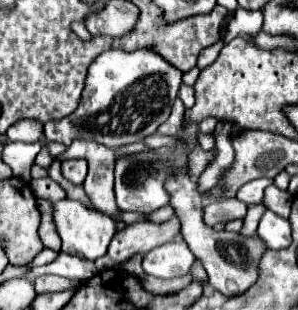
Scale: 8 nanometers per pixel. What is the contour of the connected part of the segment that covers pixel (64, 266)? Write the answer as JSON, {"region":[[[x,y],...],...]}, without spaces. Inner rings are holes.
{"region":[[[60,253],[58,259],[52,261],[50,265],[34,267],[34,271],[32,271],[30,275],[26,275],[26,279],[34,281],[34,277],[46,275],[46,273],[60,275],[60,277],[68,277],[68,279],[76,279],[76,281],[84,283],[86,279],[90,279],[92,275],[96,275],[98,269],[94,267],[92,261],[86,261],[86,259],[80,259],[80,257],[74,257],[74,255],[64,255],[64,253]]]}

